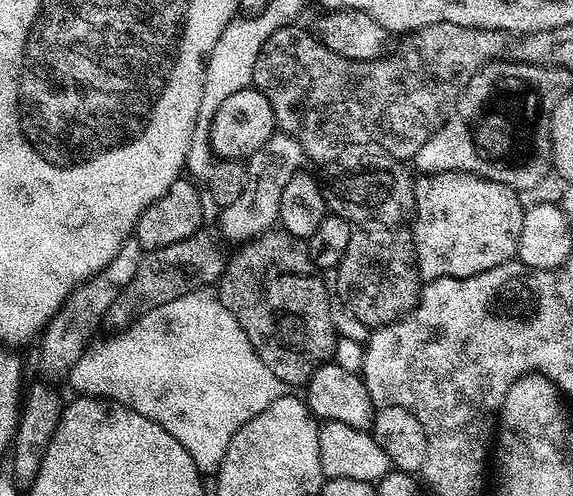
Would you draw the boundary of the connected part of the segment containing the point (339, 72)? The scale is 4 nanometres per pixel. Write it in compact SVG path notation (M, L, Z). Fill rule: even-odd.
M291 24L272 32L256 56L253 89L268 100L272 108L275 127L281 133L292 136L300 144L303 155L314 162L329 164L335 162L351 146L374 147L391 154L394 160L410 160L445 122L460 104L450 107L450 78L458 76L458 66L468 66L468 58L482 60L484 54L496 52L496 38L490 36L490 29L460 24L428 24L419 30L401 35L398 47L389 54L383 53L365 62L332 52L319 42L313 33L301 30L301 25Z

